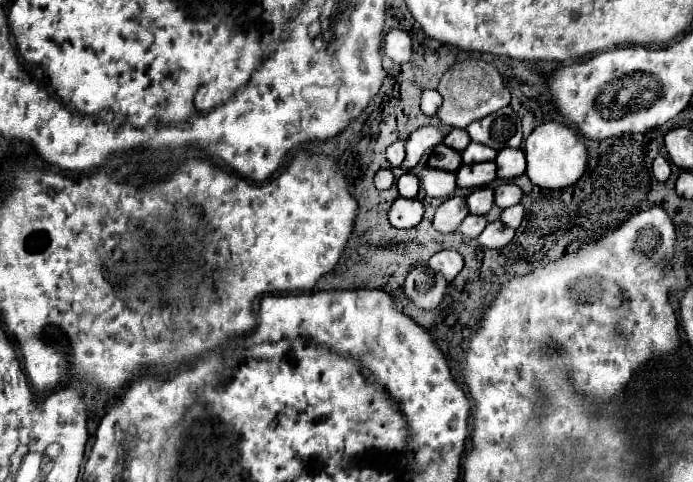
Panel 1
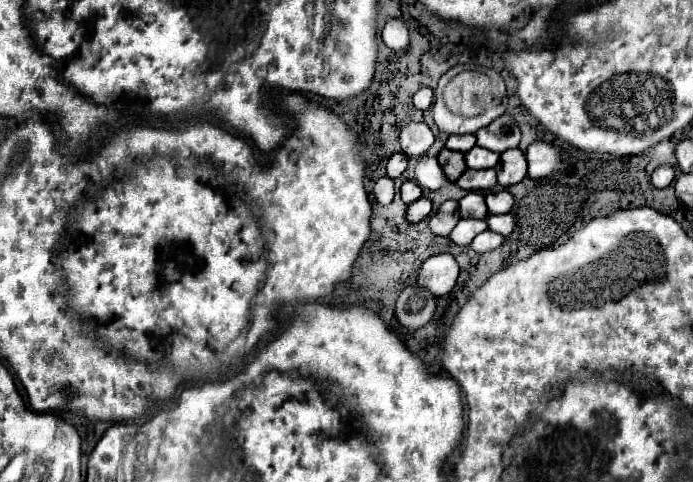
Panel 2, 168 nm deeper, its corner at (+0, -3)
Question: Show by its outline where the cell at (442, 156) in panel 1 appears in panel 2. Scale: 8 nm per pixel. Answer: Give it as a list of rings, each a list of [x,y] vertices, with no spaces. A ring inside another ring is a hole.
[[[442,150],[438,154],[438,162],[446,174],[446,178],[450,182],[456,182],[458,176],[466,170],[466,162],[464,162],[464,154],[462,152],[454,152],[454,150]]]

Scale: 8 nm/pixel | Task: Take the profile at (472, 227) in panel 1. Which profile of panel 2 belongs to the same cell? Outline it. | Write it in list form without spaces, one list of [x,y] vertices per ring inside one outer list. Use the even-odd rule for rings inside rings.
[[[460,220],[456,228],[450,232],[450,240],[456,242],[458,246],[468,246],[480,232],[488,230],[486,220]]]

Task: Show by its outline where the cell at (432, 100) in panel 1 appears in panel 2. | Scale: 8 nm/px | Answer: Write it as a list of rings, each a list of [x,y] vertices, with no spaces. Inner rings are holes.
[[[422,88],[414,94],[414,106],[418,110],[428,110],[432,106],[432,102],[434,102],[434,90],[430,90],[430,88]]]

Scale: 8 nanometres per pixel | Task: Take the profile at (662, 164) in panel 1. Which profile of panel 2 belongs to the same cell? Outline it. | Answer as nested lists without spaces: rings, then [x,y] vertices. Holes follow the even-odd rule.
[[[664,164],[664,166],[658,166],[654,172],[652,172],[652,184],[656,188],[666,188],[670,182],[674,180],[674,168]]]

